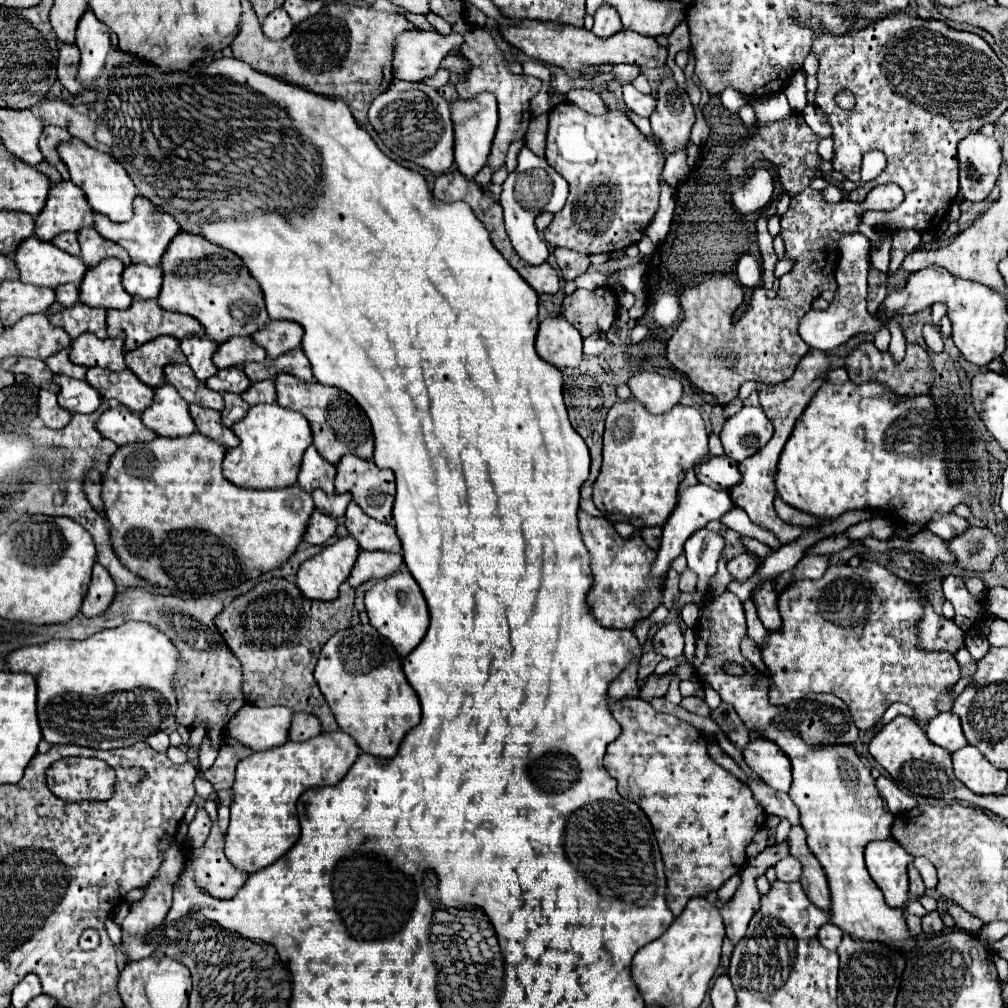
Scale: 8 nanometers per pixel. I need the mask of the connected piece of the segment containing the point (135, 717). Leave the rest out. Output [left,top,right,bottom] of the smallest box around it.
[5,622,179,750]

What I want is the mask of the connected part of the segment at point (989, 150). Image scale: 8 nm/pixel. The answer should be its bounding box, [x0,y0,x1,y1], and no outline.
[959,132,1001,202]

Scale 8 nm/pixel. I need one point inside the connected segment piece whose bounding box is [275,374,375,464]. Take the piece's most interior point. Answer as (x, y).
(339, 425)

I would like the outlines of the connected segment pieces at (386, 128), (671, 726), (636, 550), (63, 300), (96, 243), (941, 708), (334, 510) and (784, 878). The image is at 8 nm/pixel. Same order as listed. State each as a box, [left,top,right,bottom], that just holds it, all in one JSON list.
[[369,80,453,174],[605,698,765,916],[579,510,663,630],[55,284,79,308],[77,228,131,268],[937,686,953,714],[311,490,351,520],[775,856,801,882]]

